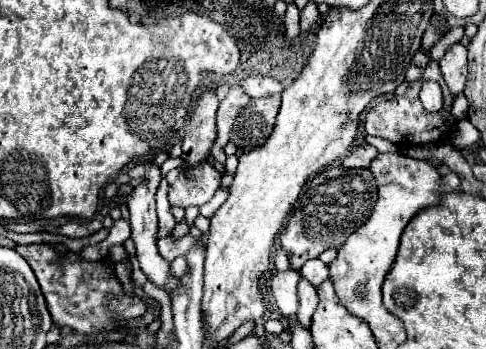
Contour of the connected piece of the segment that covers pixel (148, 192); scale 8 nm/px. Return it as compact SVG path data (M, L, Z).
M152 162L146 164L146 178L148 178L148 184L144 186L136 186L134 192L130 196L126 196L126 202L128 202L128 210L130 210L130 226L132 226L132 240L136 244L136 258L138 258L138 264L142 268L142 272L148 276L148 280L152 284L156 284L158 288L162 288L164 292L174 292L174 288L178 288L180 284L180 278L174 276L170 272L170 264L160 256L158 252L158 246L156 246L156 234L158 234L158 216L156 216L156 200L154 200L154 194L156 194L156 188L162 180L162 174L160 174L160 168L154 166Z

